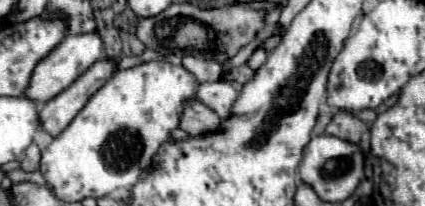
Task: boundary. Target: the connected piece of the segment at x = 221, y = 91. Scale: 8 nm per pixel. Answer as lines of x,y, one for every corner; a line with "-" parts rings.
219,79
219,81
205,81
205,83
199,83
197,89
195,89
195,97
199,101
203,101
203,105
207,105
209,109
215,109
215,113
219,113
219,117
229,117
229,109
237,97
237,89

